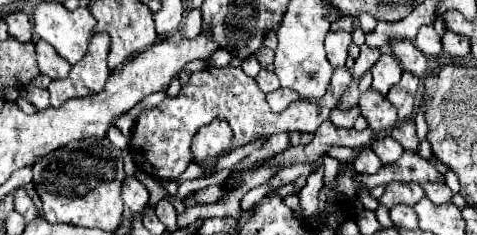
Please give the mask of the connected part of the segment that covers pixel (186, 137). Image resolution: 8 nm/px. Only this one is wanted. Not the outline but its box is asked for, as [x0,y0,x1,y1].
[130,67,330,181]

